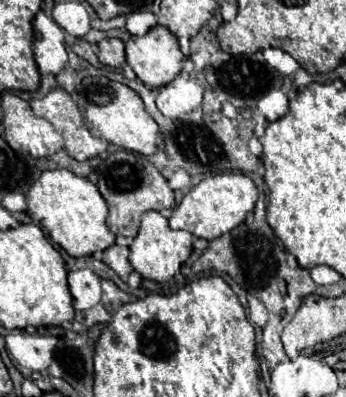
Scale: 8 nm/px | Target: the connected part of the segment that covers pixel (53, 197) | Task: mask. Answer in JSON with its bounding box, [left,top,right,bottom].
[26,169,114,257]

